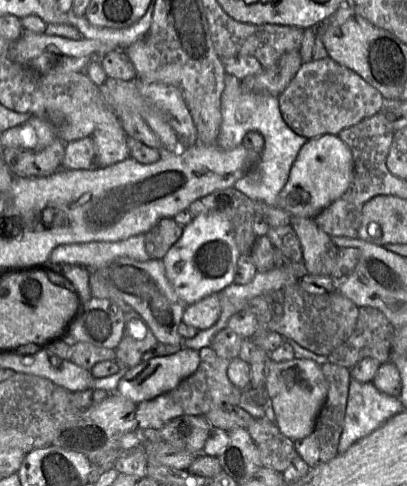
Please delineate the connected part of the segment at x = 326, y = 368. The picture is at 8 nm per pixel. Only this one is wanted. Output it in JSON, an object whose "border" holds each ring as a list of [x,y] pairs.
{"border":[[[324,363],[321,365],[321,370],[328,384],[326,401],[318,414],[313,432],[304,439],[294,442],[296,453],[309,468],[326,463],[338,455],[338,444],[344,427],[349,386],[352,380],[350,370],[339,365]]]}

